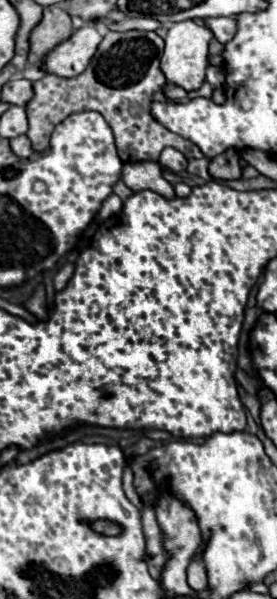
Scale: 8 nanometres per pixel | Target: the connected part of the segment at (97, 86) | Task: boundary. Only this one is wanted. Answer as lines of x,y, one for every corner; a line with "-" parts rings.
108,31
84,73
70,79
46,73
40,81
32,85
34,97
30,99
28,107
28,121
30,121
28,139
32,141
32,149
44,151
48,147
54,125
64,121
70,113
98,111
112,127
116,149
124,163
158,161
160,151
164,147
174,147
182,151
186,157
198,159
204,157
194,143
184,143
180,135
170,133
150,115
152,93
160,91
166,85
166,79
160,71
162,47
164,41
154,31
126,31
126,33

